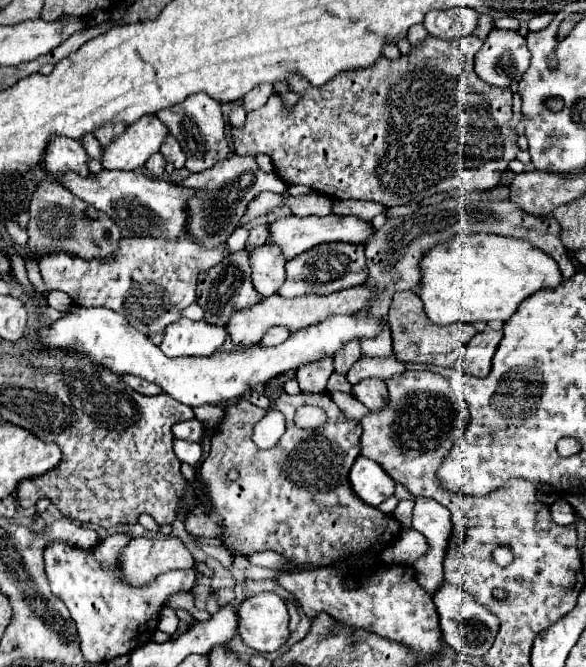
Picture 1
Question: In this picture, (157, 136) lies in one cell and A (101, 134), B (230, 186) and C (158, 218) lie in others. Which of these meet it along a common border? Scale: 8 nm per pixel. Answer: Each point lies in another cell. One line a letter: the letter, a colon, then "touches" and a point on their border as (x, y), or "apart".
A: touches (113, 137)
B: apart
C: touches (123, 170)

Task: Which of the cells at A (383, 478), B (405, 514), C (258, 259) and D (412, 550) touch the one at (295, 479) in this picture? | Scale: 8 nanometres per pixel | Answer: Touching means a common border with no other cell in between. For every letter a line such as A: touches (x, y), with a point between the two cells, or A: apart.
A: touches (356, 492)
B: touches (397, 521)
C: apart
D: touches (390, 543)

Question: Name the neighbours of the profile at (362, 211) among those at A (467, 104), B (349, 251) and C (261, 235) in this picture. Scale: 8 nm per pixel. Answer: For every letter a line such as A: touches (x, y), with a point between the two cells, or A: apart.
A: touches (363, 200)
B: apart
C: apart

